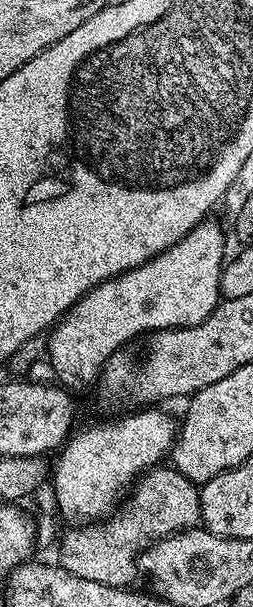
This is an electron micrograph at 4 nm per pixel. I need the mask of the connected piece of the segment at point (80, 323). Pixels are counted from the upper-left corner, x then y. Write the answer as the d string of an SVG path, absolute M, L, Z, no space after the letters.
M207 219L151 261L88 290L67 311L65 318L49 330L50 365L59 377L57 380L70 391L86 389L89 385L91 388L106 360L137 333L204 323L220 304L220 279L227 257L225 231L213 219Z

